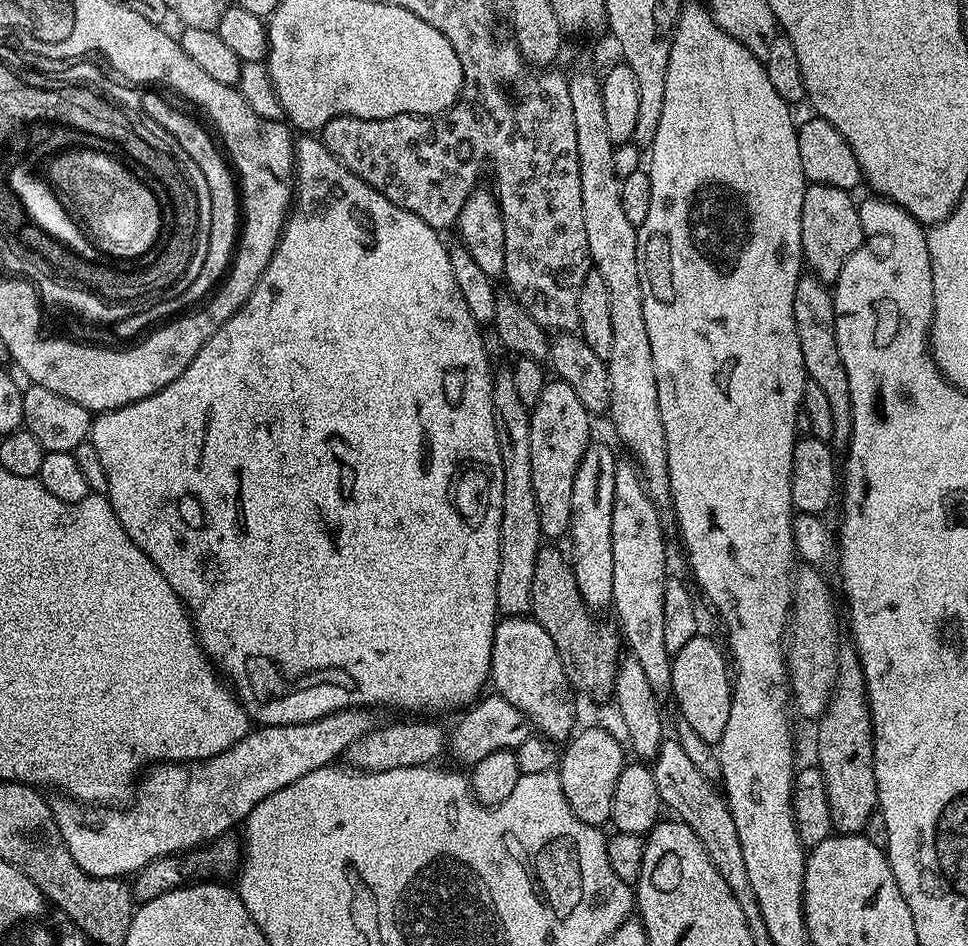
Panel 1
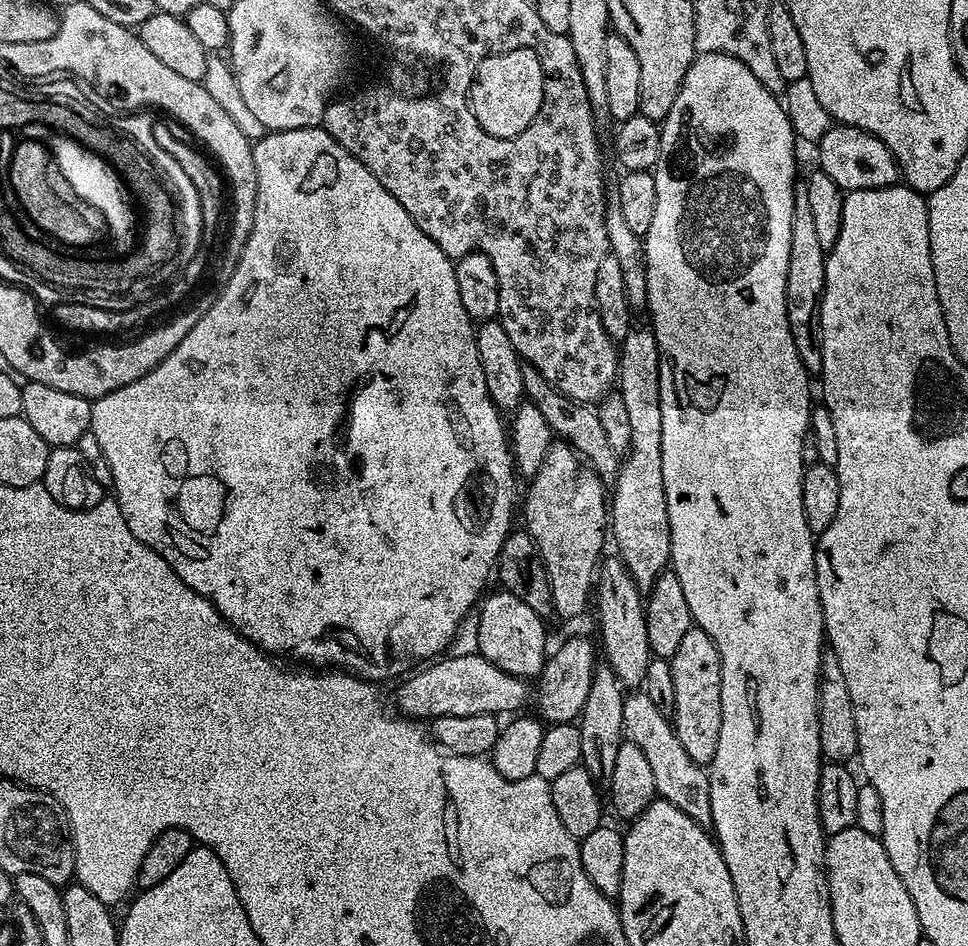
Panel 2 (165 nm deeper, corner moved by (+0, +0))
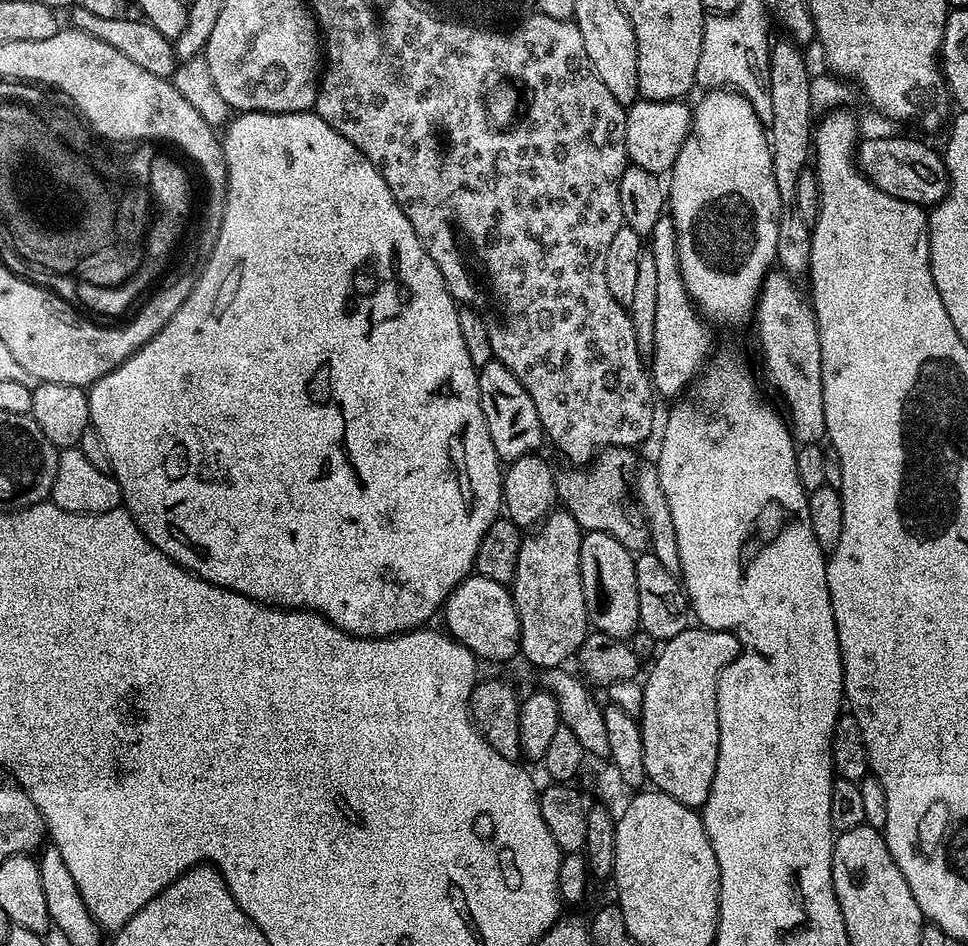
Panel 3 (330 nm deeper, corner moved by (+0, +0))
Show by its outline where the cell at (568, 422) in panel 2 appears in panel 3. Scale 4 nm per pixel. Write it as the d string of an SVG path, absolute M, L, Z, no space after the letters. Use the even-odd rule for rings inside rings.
M605 448L587 466L568 466L565 467L565 472L557 471L556 499L562 505L563 511L569 512L585 533L602 531L612 538L618 538L618 542L622 542L628 552L639 554L649 547L648 523L644 521L644 515L640 512L640 505L634 495L634 473L638 460L632 454L632 448Z

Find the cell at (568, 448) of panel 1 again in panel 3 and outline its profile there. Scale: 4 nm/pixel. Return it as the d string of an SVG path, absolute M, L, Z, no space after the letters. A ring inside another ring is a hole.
M553 510L544 517L539 527L528 535L521 539L518 566L510 585L512 601L518 610L520 623L519 655L525 656L536 667L536 670L558 668L567 665L569 663L567 660L571 656L573 659L579 653L590 631L586 594L582 590L582 574L580 573L580 551L585 533L578 526L578 522L574 522L569 512Z

